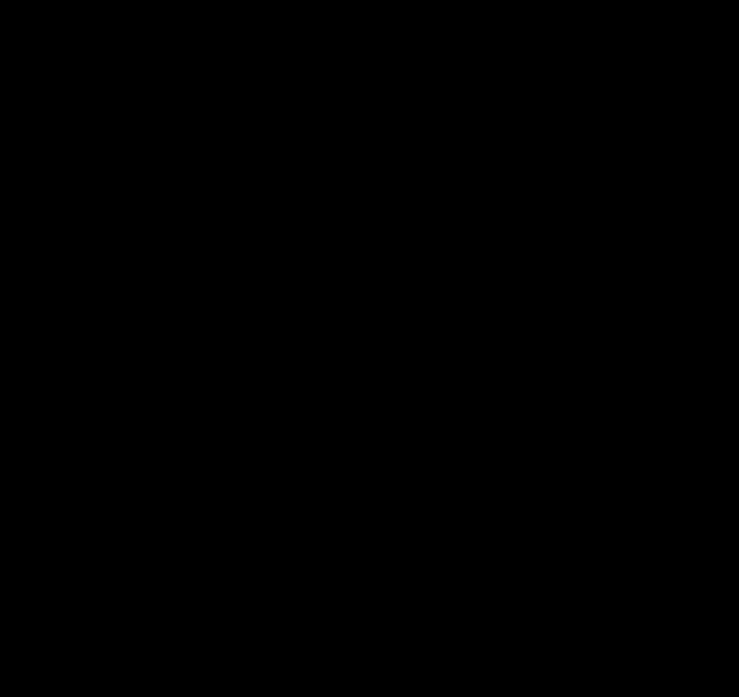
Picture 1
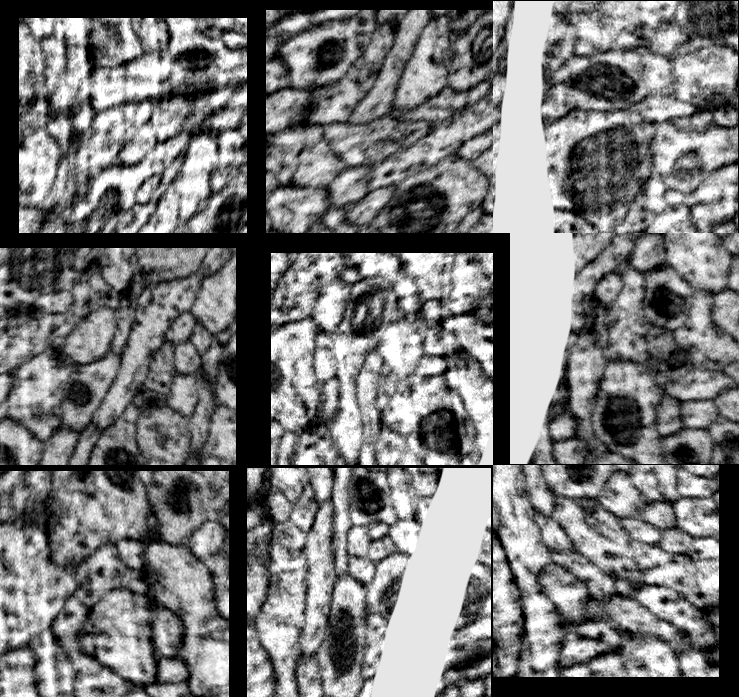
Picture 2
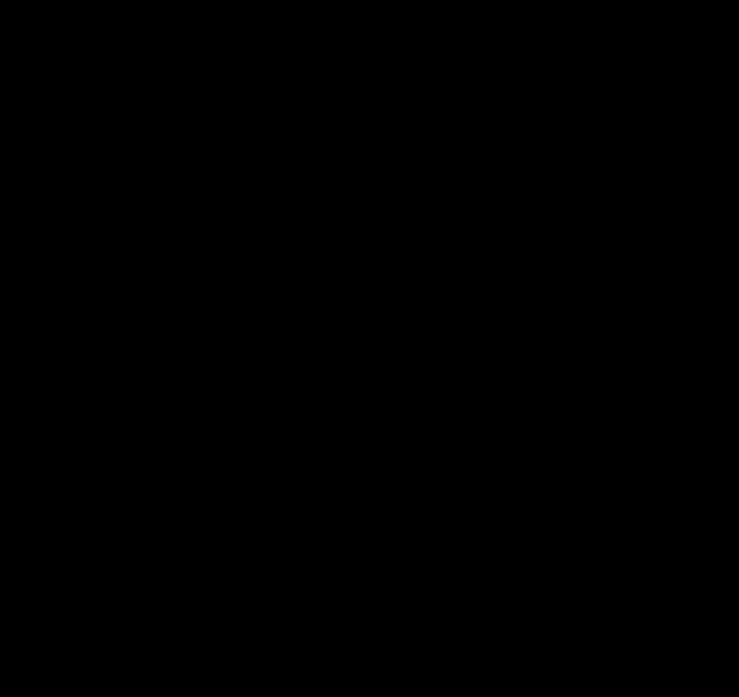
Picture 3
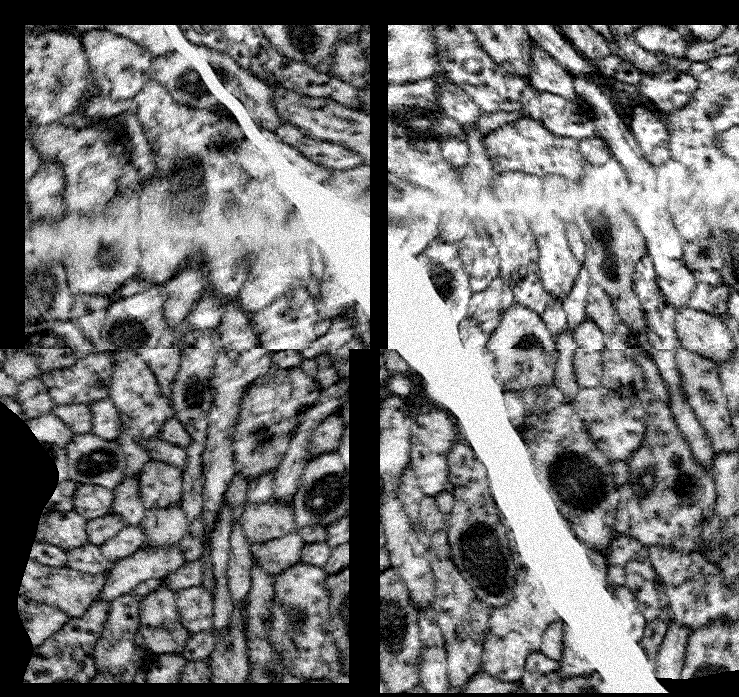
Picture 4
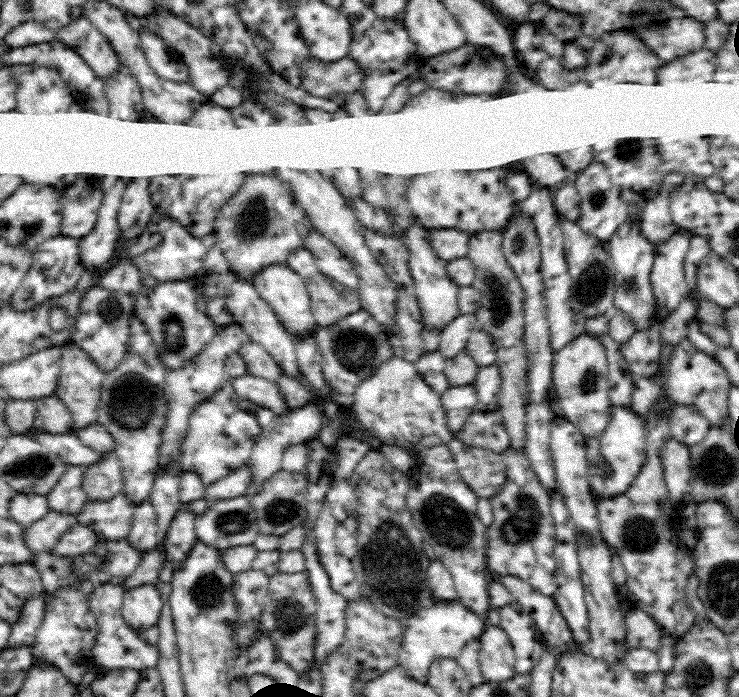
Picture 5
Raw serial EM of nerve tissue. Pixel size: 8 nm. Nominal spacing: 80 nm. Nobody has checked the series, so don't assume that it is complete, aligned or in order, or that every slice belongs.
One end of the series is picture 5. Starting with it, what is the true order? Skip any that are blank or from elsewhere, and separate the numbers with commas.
5, 4, 2

